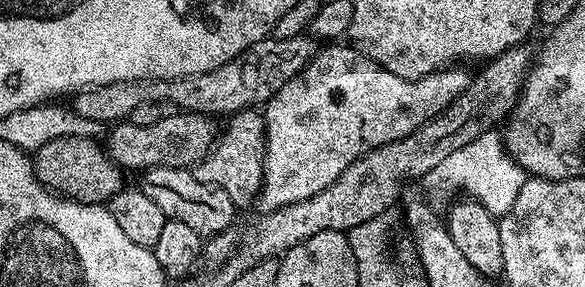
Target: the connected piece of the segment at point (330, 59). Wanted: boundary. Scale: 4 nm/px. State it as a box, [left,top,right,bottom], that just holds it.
[258,43,470,213]

